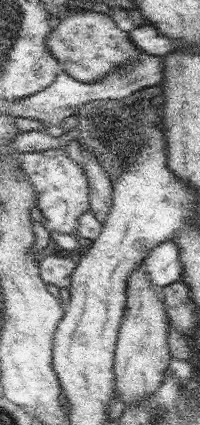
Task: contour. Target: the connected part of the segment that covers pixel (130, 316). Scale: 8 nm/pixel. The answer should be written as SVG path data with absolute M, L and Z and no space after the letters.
M143 261L129 273L126 286L127 303L122 323L117 335L113 372L115 373L115 395L121 397L125 405L133 405L152 395L162 385L165 371L171 360L167 309L159 290L143 270Z

